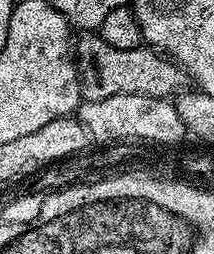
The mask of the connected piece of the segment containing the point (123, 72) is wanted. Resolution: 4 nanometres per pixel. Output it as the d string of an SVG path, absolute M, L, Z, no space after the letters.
M85 32L75 42L77 72L81 75L81 97L87 102L107 100L107 96L142 94L172 99L182 89L183 71L172 58L142 44L139 48L111 48L100 33Z

